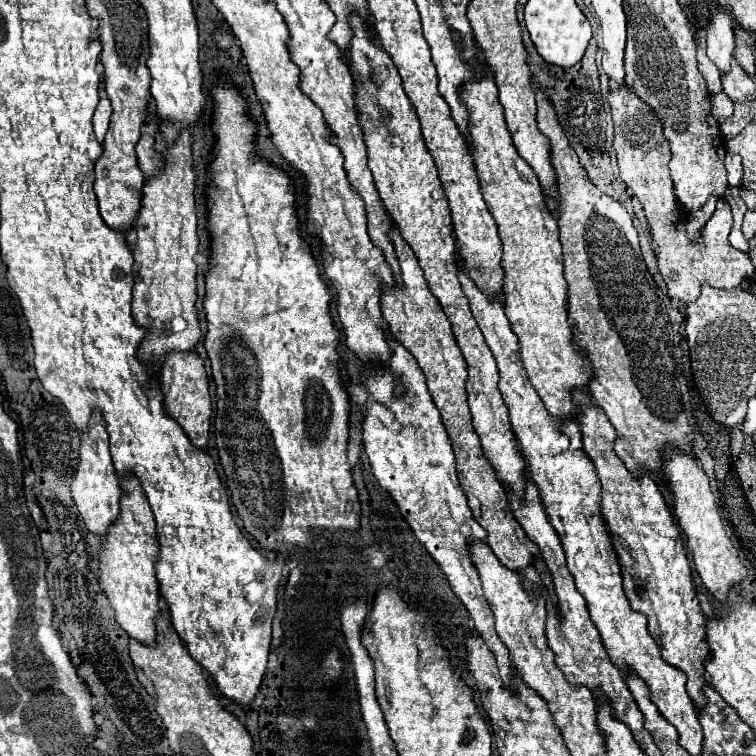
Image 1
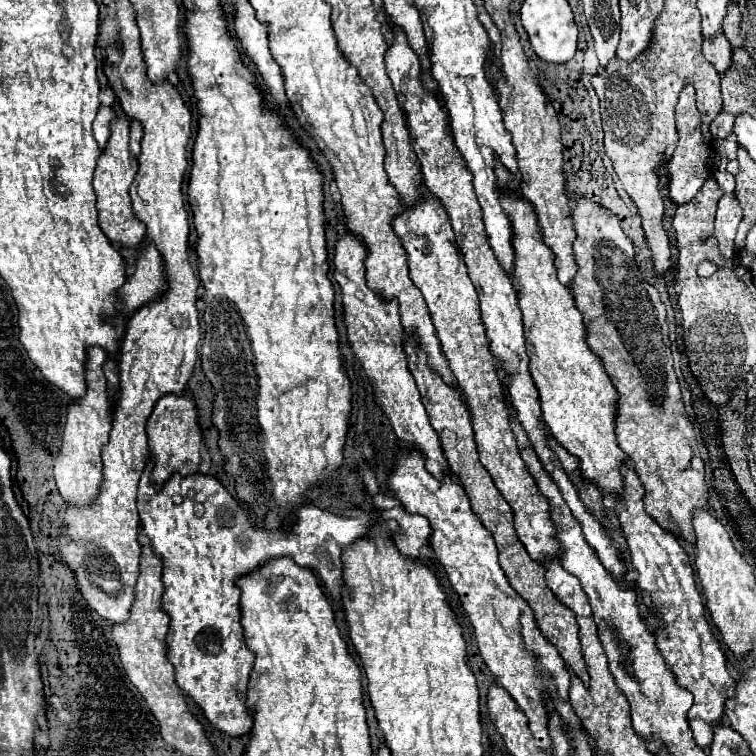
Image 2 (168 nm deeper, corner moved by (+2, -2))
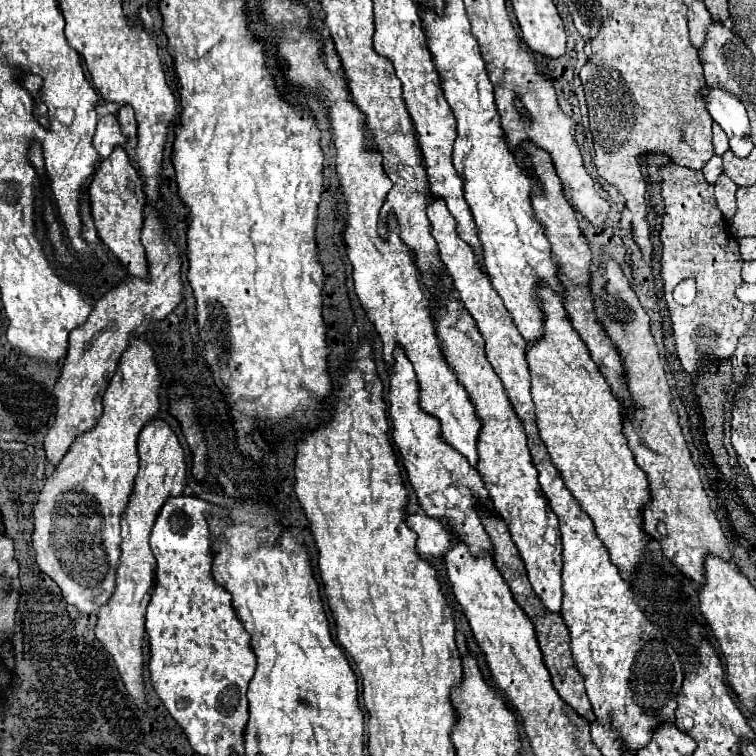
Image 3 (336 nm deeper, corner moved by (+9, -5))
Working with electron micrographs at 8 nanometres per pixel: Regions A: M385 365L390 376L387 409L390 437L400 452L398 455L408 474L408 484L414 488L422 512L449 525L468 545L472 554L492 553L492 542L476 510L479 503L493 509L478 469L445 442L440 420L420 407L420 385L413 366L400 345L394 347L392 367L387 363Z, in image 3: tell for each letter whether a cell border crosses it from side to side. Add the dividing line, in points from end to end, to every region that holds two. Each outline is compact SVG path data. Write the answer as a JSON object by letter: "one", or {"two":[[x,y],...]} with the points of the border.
{"A":"one"}

